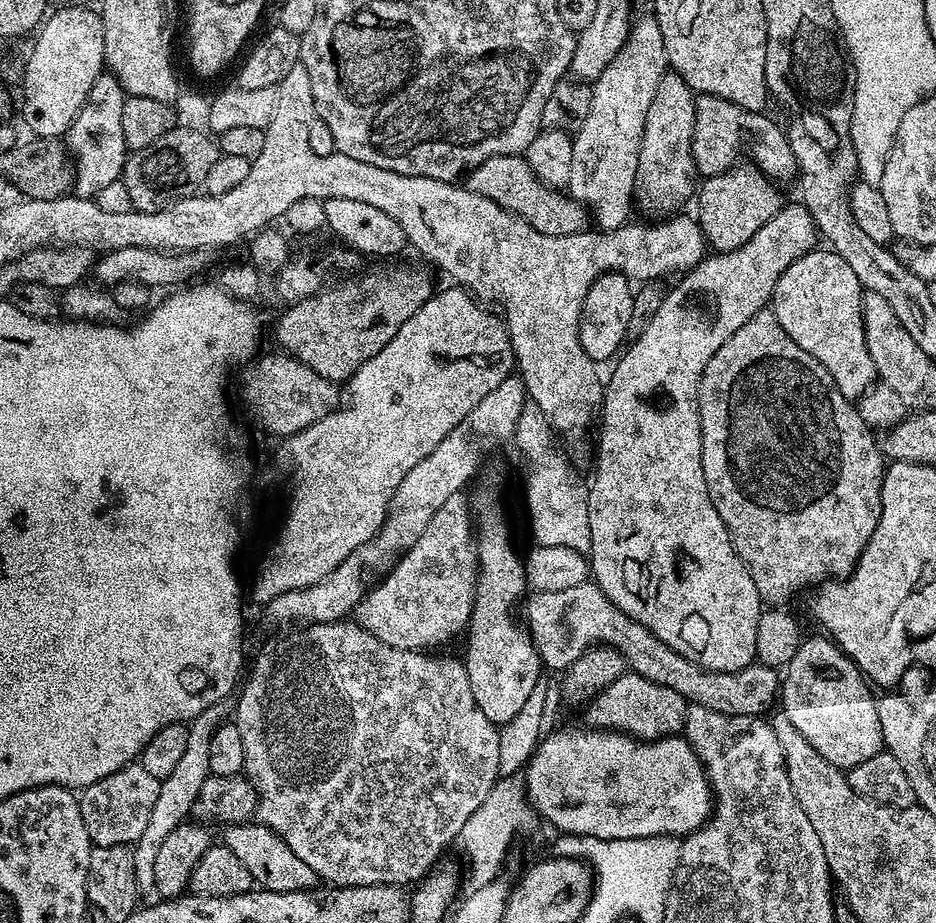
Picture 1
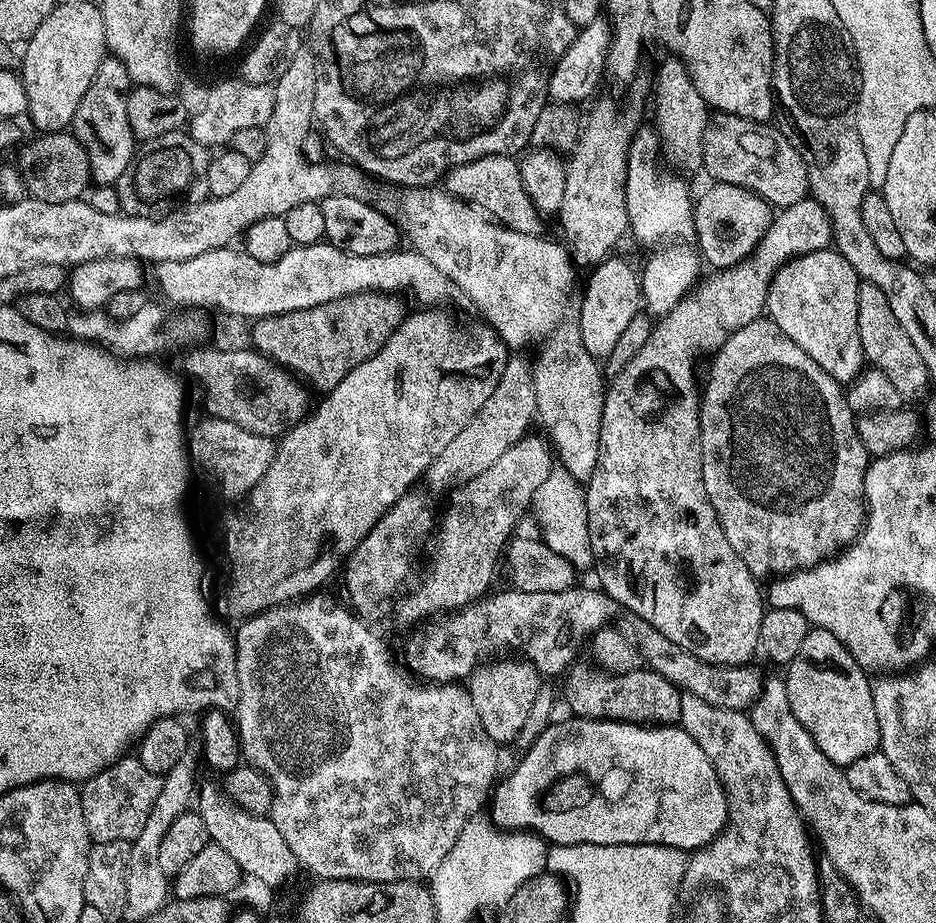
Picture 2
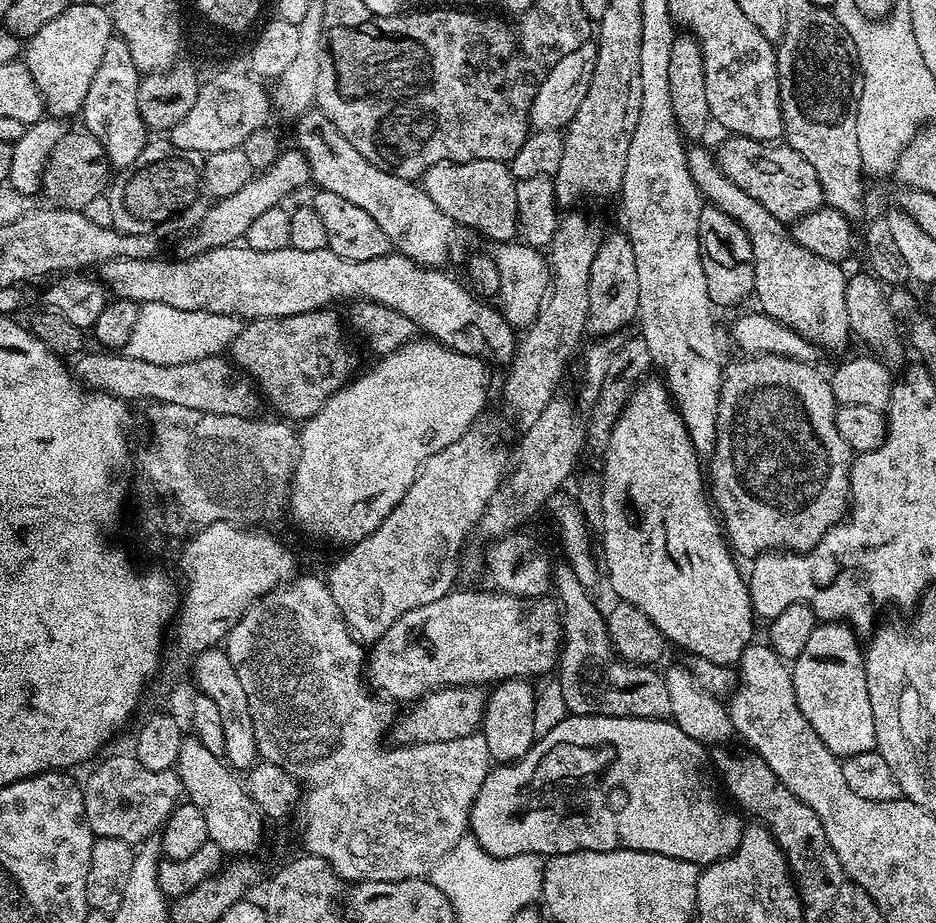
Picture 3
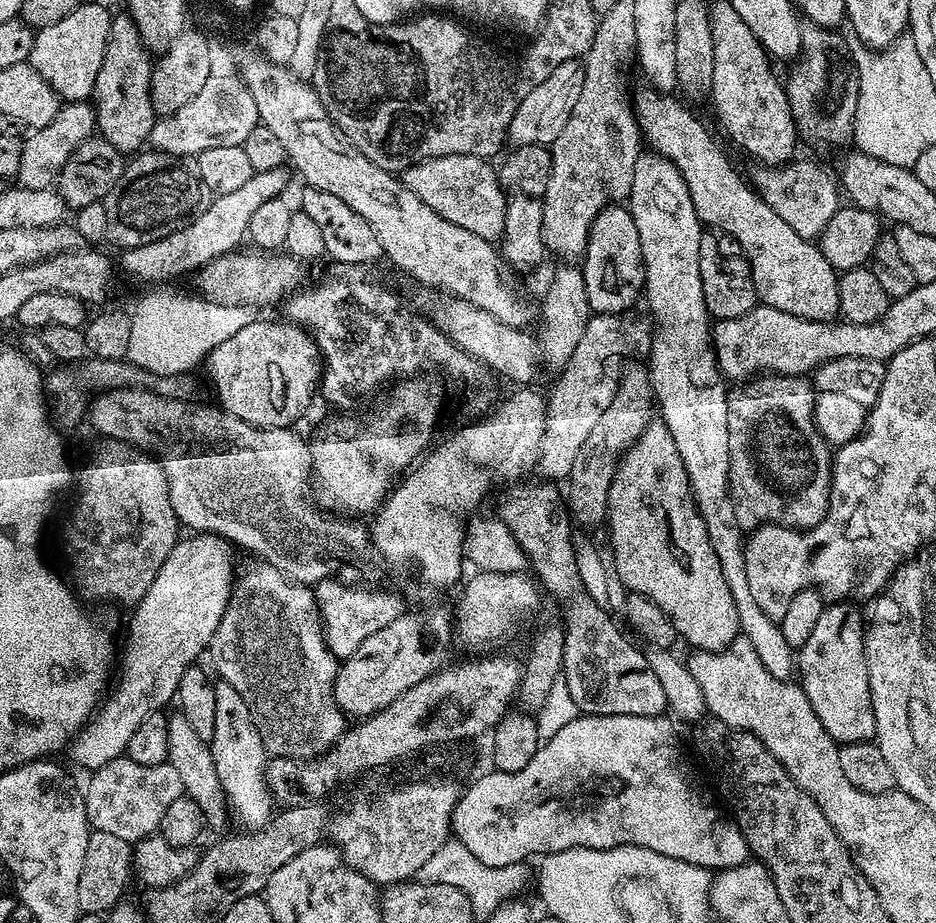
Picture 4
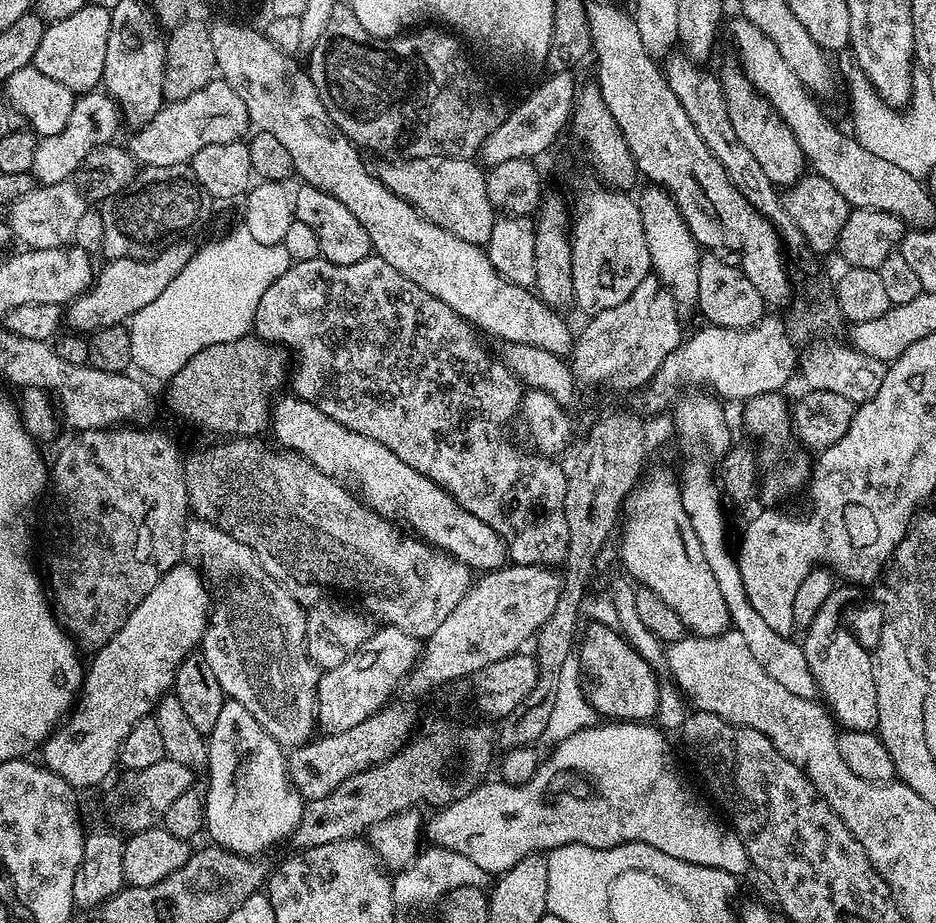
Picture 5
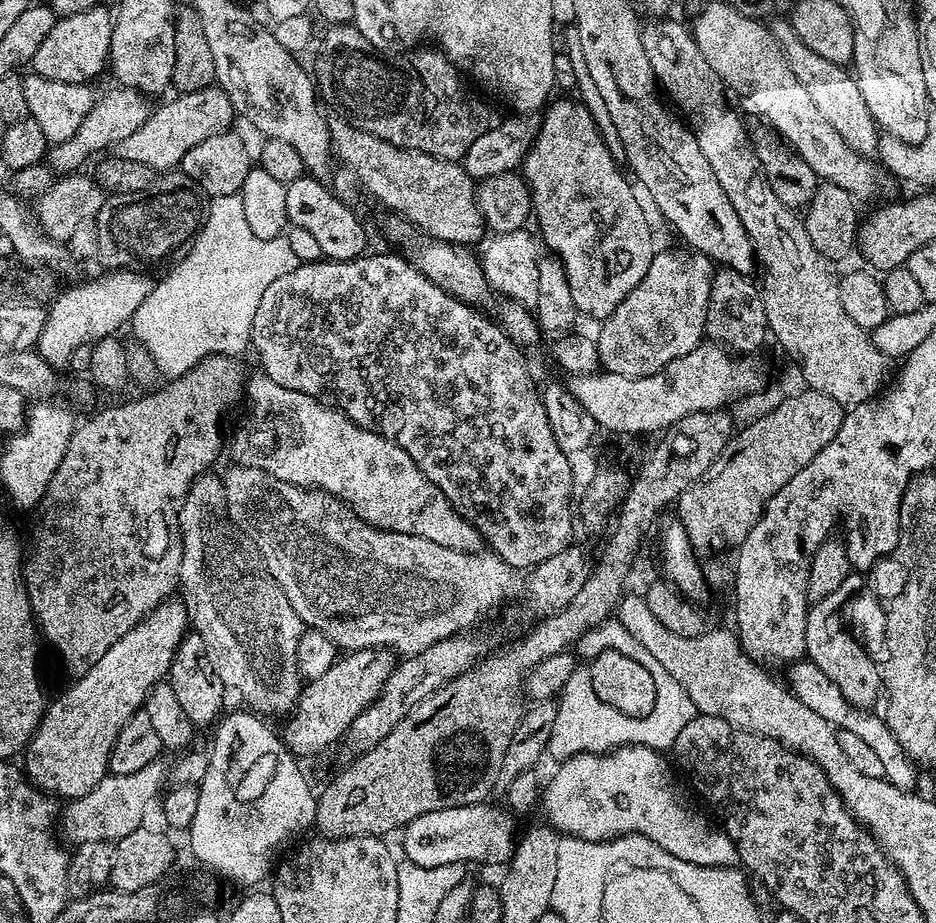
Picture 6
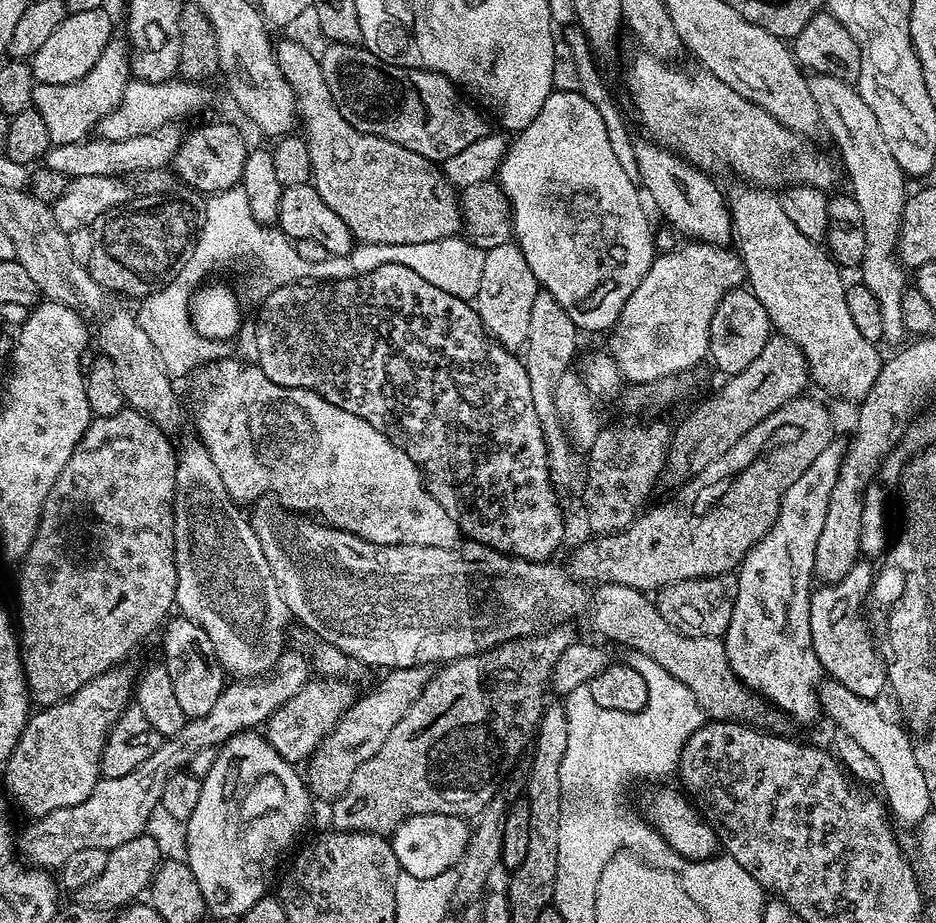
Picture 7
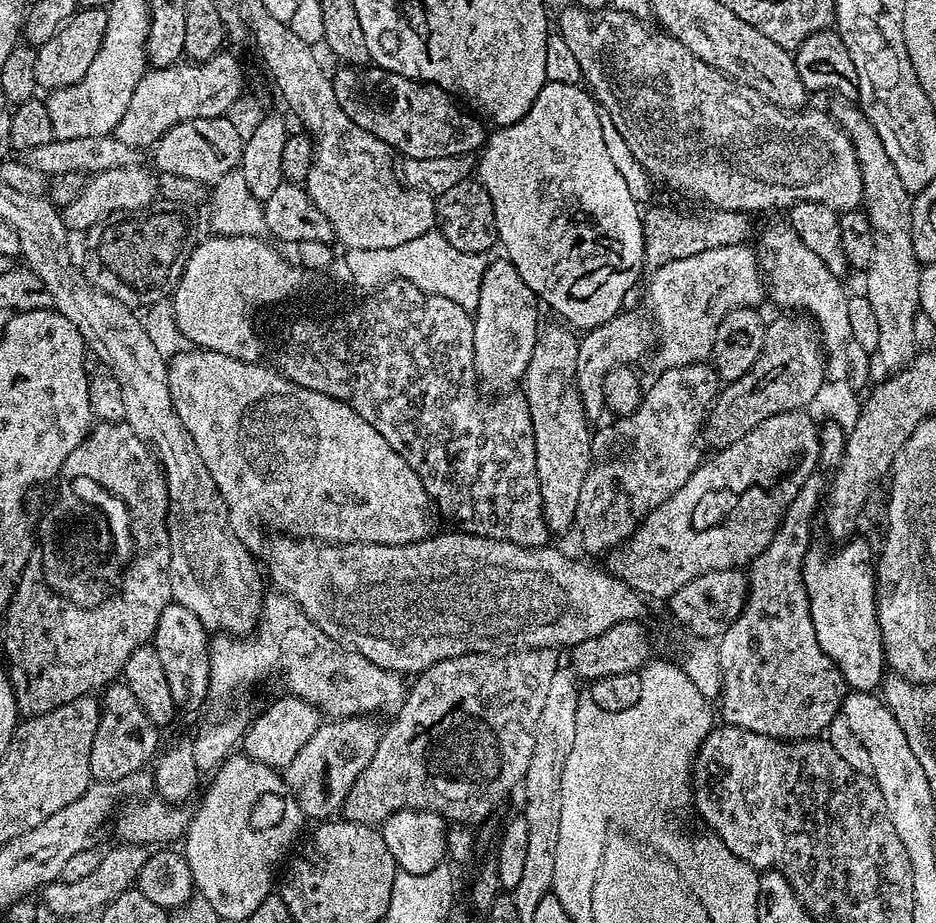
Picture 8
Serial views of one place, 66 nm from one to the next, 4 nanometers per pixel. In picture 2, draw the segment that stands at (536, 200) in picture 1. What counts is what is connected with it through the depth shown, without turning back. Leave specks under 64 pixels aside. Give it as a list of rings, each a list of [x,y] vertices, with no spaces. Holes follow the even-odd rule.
[[[483,156],[474,162],[460,164],[451,169],[445,175],[448,177],[444,184],[442,180],[442,188],[449,196],[471,204],[507,228],[518,230],[519,233],[539,235],[543,231],[543,219],[523,188],[520,167],[512,156]]]

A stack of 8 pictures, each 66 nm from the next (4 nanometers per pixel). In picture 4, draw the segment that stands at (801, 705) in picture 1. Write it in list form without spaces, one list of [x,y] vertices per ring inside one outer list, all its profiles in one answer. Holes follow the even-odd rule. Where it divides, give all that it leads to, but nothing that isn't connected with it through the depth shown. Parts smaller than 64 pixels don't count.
[[[852,602],[829,603],[825,607],[822,618],[818,618],[818,622],[814,625],[810,638],[798,650],[798,683],[804,689],[806,698],[810,698],[810,706],[814,706],[814,714],[818,714],[818,722],[826,726],[826,734],[830,734],[830,738],[834,738],[837,745],[872,740],[876,734],[870,678],[864,653],[866,627],[864,628],[864,620],[856,608],[859,607]]]

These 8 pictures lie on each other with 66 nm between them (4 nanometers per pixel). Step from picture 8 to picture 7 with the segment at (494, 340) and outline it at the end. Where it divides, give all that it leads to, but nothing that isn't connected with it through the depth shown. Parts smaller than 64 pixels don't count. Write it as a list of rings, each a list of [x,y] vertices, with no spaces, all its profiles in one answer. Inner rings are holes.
[[[515,242],[487,249],[486,262],[482,262],[478,299],[474,304],[485,332],[506,349],[523,349],[530,334],[530,310],[540,291],[540,285],[536,283],[530,266],[526,266],[526,258]]]

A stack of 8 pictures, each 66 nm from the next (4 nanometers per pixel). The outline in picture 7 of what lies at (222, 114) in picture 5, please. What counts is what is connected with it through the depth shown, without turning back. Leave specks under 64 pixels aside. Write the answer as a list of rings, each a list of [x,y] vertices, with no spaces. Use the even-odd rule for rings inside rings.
[[[179,123],[167,124],[150,134],[140,134],[138,138],[122,138],[122,142],[85,138],[69,144],[53,144],[44,155],[42,164],[43,167],[58,170],[58,174],[69,178],[94,178],[95,176],[128,178],[137,172],[166,168],[171,165],[180,145],[182,139],[180,127]]]

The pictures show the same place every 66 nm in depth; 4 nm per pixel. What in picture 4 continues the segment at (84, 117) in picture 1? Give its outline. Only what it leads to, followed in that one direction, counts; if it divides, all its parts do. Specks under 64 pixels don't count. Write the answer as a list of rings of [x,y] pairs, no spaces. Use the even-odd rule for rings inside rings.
[[[127,14],[113,15],[102,58],[102,70],[98,70],[90,103],[96,114],[99,135],[108,140],[110,146],[125,154],[139,153],[149,143],[152,127],[158,119],[150,102],[153,63],[153,57],[142,42],[132,17]]]

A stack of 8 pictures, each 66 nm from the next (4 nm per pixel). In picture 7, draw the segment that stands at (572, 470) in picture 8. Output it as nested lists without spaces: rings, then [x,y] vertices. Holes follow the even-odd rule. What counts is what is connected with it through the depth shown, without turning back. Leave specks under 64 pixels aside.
[[[540,291],[534,298],[534,306],[530,310],[530,334],[522,352],[522,359],[530,378],[530,398],[534,400],[534,411],[538,414],[538,422],[542,426],[544,440],[548,444],[548,466],[557,481],[564,480],[571,474],[574,449],[568,442],[565,425],[554,410],[554,390],[560,379],[573,367],[576,336],[578,337],[578,330],[574,322],[570,322],[566,310],[558,306],[558,302],[549,292]]]

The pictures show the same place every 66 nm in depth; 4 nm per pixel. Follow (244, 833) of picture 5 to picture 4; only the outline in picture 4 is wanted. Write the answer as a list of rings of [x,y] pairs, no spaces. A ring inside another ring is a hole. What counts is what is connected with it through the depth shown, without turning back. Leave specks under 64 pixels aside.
[[[220,682],[216,685],[216,697],[218,698],[218,714],[216,715],[216,726],[214,738],[211,740],[213,749],[221,753],[228,752],[228,768],[220,768],[220,780],[225,788],[226,799],[230,805],[230,812],[233,817],[240,819],[241,829],[261,830],[267,828],[274,816],[274,797],[268,789],[268,778],[266,769],[270,763],[268,751],[264,748],[262,738],[258,734],[258,726],[254,726],[254,718],[250,714],[250,706],[242,702],[242,694],[234,690],[229,684]]]

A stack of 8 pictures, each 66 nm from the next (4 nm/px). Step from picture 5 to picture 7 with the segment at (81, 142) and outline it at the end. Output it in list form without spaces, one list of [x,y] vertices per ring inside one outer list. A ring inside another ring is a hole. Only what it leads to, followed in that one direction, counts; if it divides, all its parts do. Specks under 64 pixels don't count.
[[[183,78],[163,80],[157,84],[151,84],[145,80],[129,79],[126,90],[120,99],[120,105],[98,126],[98,136],[102,140],[122,142],[122,138],[138,138],[140,134],[150,134],[167,124],[183,121],[183,116],[191,112],[200,112],[208,104],[208,92],[203,83]]]

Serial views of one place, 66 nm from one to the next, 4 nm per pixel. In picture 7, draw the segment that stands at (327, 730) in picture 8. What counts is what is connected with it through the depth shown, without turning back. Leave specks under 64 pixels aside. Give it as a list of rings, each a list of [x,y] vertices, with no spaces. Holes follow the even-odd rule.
[[[431,667],[394,668],[377,688],[372,689],[366,696],[353,699],[352,705],[345,710],[342,718],[326,734],[326,738],[316,747],[315,752],[306,761],[306,783],[309,793],[317,801],[331,802],[337,800],[341,793],[350,786],[350,778],[354,770],[362,766],[378,750],[382,750],[382,742],[390,738],[390,730],[398,726],[398,722],[414,706],[414,702],[422,694],[424,687],[432,681],[434,672]]]

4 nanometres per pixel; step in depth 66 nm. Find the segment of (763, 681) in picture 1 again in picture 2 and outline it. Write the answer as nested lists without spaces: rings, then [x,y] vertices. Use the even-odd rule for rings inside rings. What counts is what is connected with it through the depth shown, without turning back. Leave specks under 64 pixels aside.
[[[573,586],[561,592],[543,592],[542,594],[515,590],[493,591],[457,611],[437,614],[427,622],[421,623],[415,629],[417,632],[405,642],[404,660],[408,663],[407,671],[424,682],[437,684],[464,682],[476,671],[481,662],[487,661],[493,654],[519,654],[538,669],[541,677],[548,678],[548,676],[556,675],[559,677],[567,673],[577,659],[576,647],[583,640],[585,643],[589,634],[611,625],[615,621],[612,619],[615,618],[616,612],[618,613],[616,601],[608,597],[603,590],[597,590],[595,587],[594,589],[580,587]],[[629,615],[627,617],[632,626],[630,631],[631,639],[640,650],[640,659],[651,671],[662,674],[671,684],[676,685],[681,692],[689,692],[697,698],[702,698],[702,702],[710,702],[710,706],[718,706],[722,710],[734,710],[735,712],[744,712],[751,709],[752,703],[758,698],[762,676],[752,669],[748,664],[739,664],[738,666],[726,666],[725,664],[711,664],[670,642],[650,622],[642,618]]]

